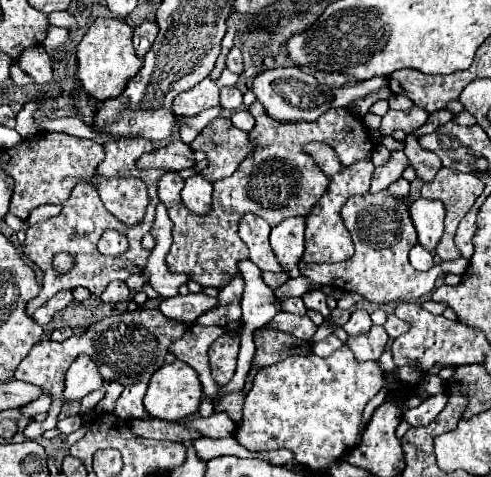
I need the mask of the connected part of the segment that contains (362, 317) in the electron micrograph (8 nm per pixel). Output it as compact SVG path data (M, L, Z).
M353 310L351 318L343 324L343 330L345 330L349 336L365 334L369 328L371 328L371 318L369 318L369 312L367 312L367 310Z

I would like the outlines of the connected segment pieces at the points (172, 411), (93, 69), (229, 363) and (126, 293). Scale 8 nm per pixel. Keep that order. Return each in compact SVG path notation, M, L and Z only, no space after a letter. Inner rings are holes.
M175 360L173 364L161 366L151 376L143 404L145 404L145 410L153 418L161 418L161 420L169 420L169 422L179 422L181 418L187 418L187 416L191 416L191 414L195 414L199 410L201 398L203 398L203 390L201 390L201 382L199 382L195 370L191 366L187 366L185 362Z
M97 18L77 46L77 76L87 94L95 100L103 102L117 98L125 90L127 82L141 70L143 60L135 54L131 38L133 30L127 22L117 18Z
M239 332L221 336L211 344L211 350L209 350L211 374L219 386L225 386L235 374L237 354L239 354Z
M111 282L111 284L105 288L105 292L101 294L101 300L115 304L115 302L125 302L125 300L129 300L129 296L131 296L131 290L127 288L125 282Z

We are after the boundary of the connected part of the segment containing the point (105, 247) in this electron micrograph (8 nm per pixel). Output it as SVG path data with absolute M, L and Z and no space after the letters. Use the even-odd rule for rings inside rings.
M105 230L103 236L99 238L97 247L101 254L117 256L128 250L129 242L117 230Z

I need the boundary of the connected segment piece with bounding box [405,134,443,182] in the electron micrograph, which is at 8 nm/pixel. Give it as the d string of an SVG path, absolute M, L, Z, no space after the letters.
M407 134L407 138L405 138L405 154L411 160L417 176L423 182L431 182L435 178L435 174L439 172L439 168L443 166L435 152L427 152L427 150L423 150L419 146L415 134Z

